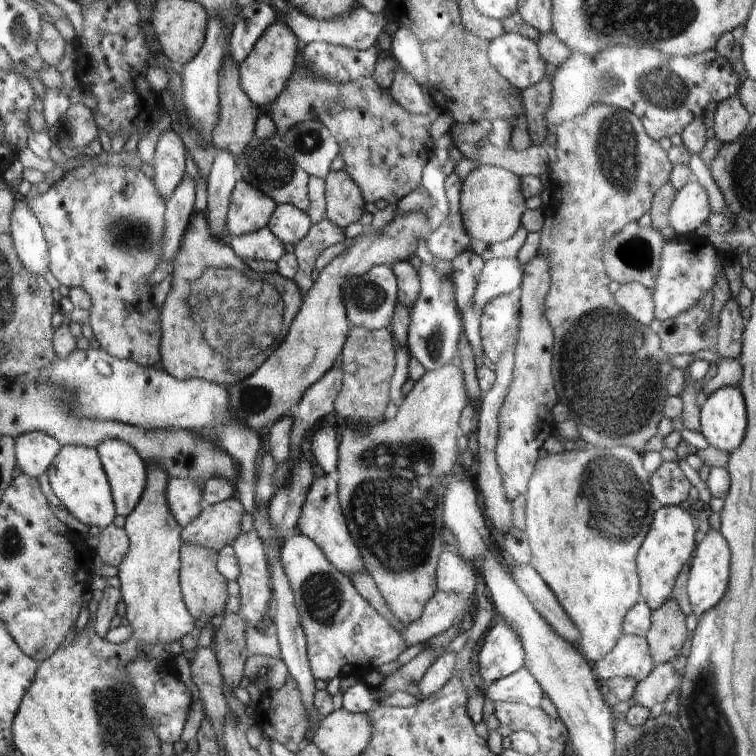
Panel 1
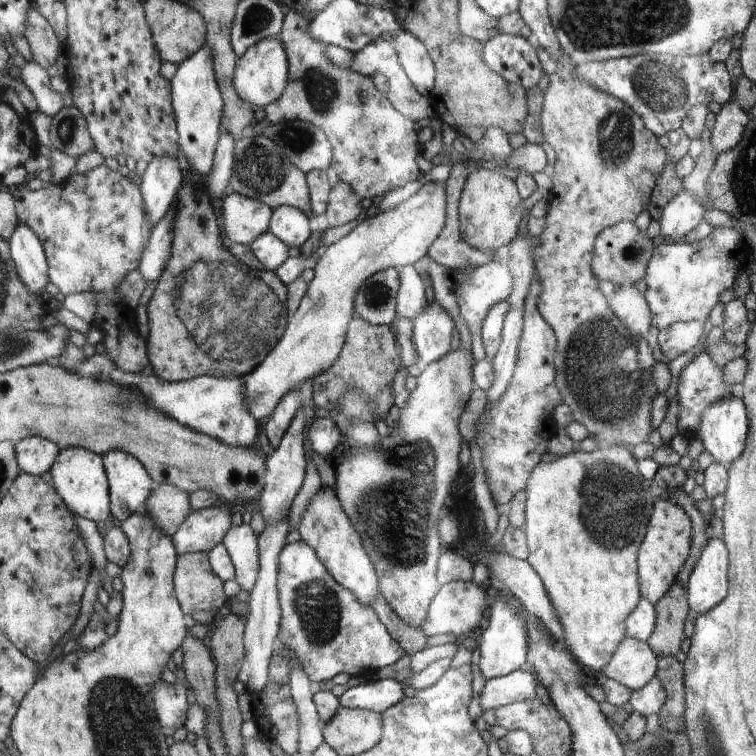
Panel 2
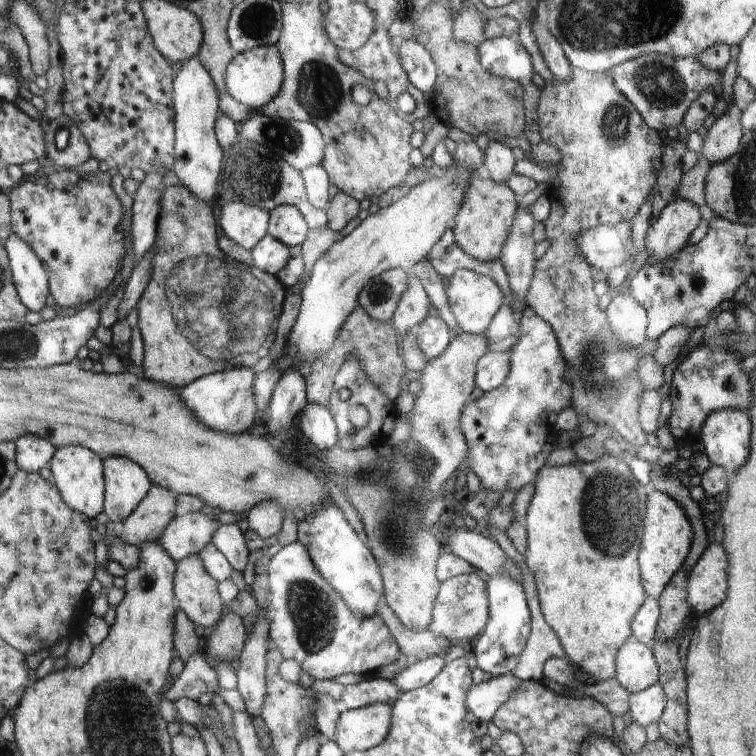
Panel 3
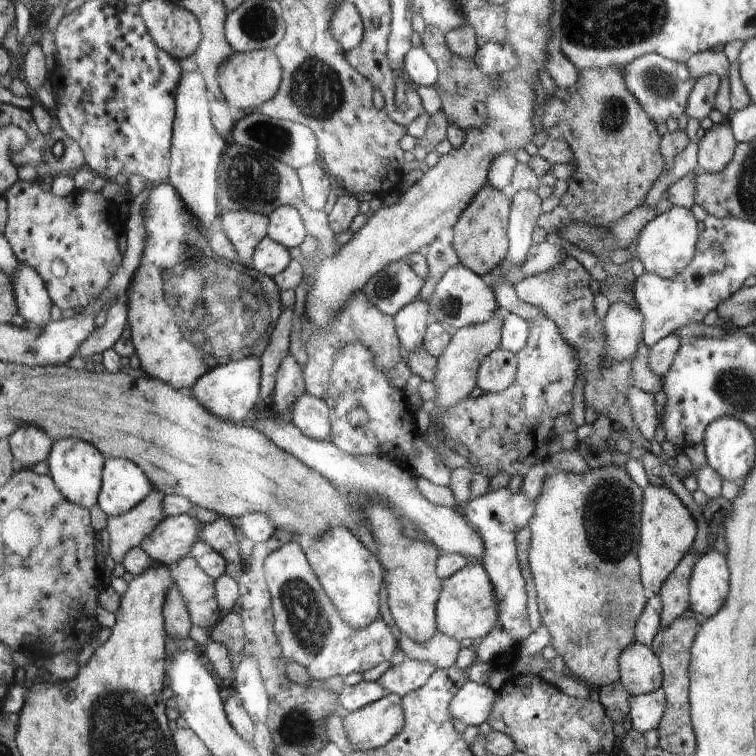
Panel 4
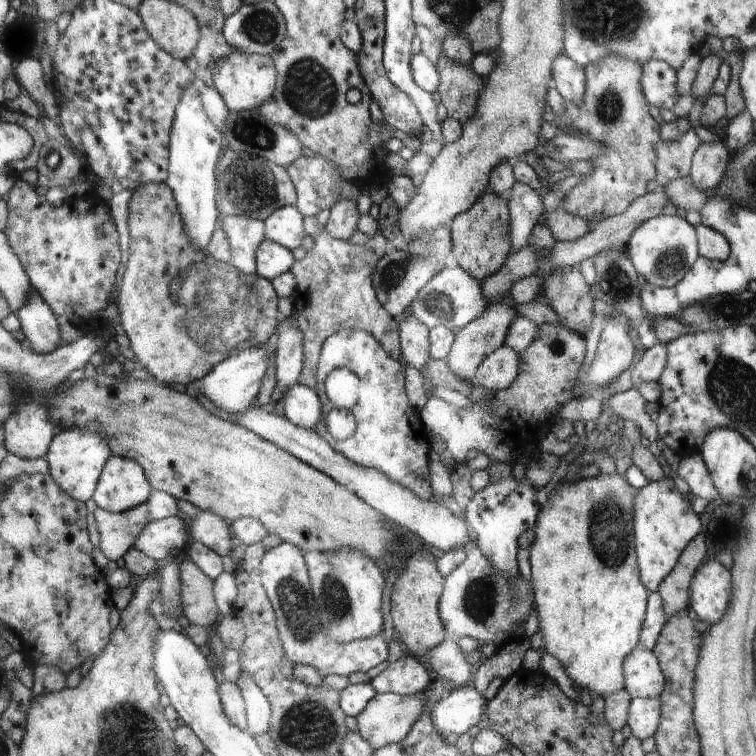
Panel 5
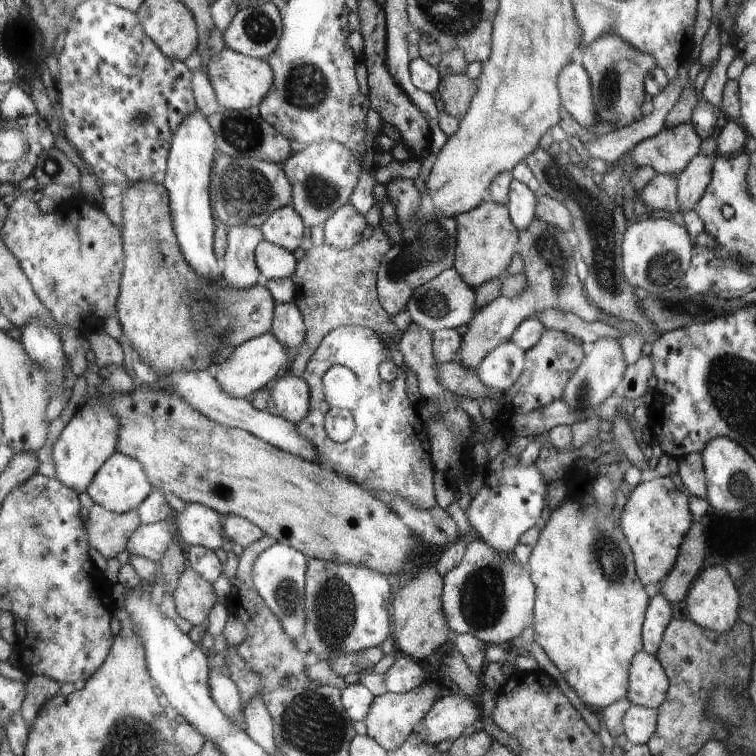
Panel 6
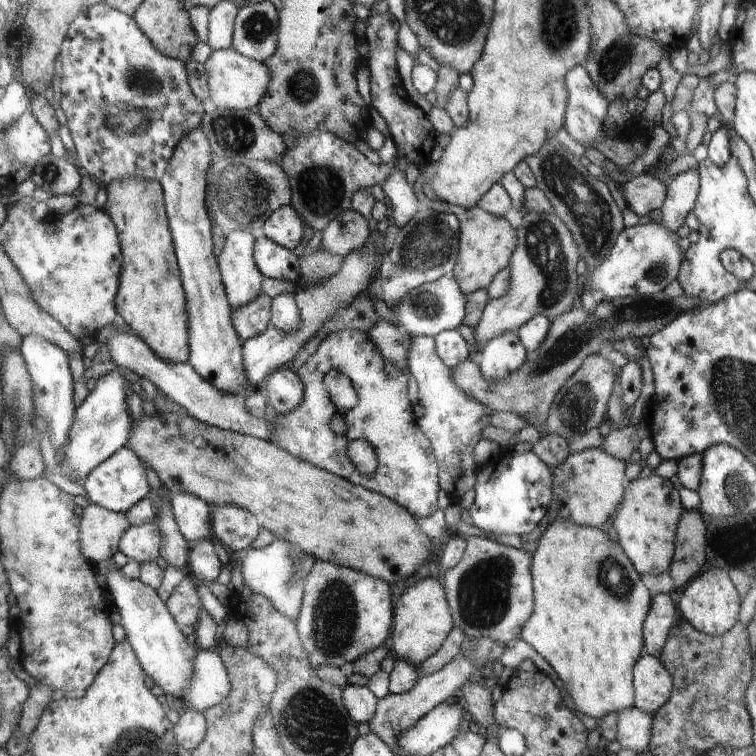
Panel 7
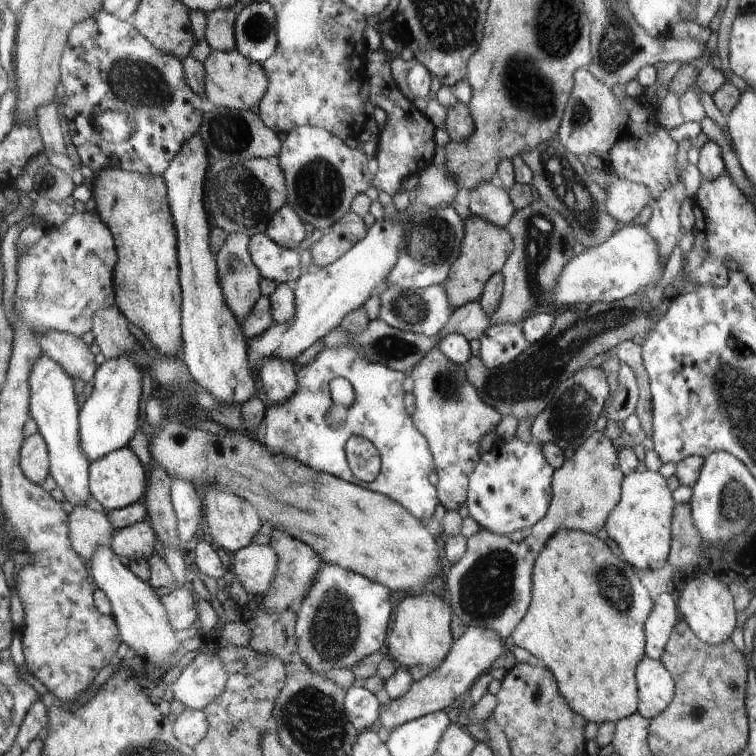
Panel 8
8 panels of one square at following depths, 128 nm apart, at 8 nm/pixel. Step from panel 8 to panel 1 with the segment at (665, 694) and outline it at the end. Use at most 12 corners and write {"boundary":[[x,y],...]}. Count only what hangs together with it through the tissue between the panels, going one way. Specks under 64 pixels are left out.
{"boundary":[[623,634],[596,663],[605,683],[647,679],[655,666],[646,638]]}

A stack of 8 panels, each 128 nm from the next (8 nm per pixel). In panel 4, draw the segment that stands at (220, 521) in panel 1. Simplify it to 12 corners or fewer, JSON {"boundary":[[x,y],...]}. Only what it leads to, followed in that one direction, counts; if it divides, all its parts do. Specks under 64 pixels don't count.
{"boundary":[[194,515],[166,516],[139,547],[175,567],[203,536]]}

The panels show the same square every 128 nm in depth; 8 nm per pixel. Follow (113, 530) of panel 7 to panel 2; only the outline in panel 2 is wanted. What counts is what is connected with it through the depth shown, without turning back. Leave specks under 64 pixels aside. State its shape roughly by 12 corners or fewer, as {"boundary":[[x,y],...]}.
{"boundary":[[162,483],[143,510],[171,537],[193,508],[189,493]]}

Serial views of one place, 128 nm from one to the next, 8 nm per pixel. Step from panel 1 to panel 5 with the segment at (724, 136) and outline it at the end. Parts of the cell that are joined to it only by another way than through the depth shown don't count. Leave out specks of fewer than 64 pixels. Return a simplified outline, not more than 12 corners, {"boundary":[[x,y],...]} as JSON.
{"boundary":[[723,139],[701,142],[687,174],[714,190],[729,167]]}

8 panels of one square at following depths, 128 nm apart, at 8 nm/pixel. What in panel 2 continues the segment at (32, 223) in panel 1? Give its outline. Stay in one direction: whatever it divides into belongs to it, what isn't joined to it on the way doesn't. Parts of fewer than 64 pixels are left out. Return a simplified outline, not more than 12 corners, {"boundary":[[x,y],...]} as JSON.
{"boundary":[[19,223],[10,237],[19,276],[43,292],[50,266],[38,236]]}

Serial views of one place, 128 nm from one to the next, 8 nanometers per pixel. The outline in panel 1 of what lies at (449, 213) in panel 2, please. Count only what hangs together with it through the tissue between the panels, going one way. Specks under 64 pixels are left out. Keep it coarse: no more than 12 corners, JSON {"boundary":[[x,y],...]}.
{"boundary":[[446,178],[450,216],[426,238],[436,259],[472,248],[459,199],[462,179]]}

